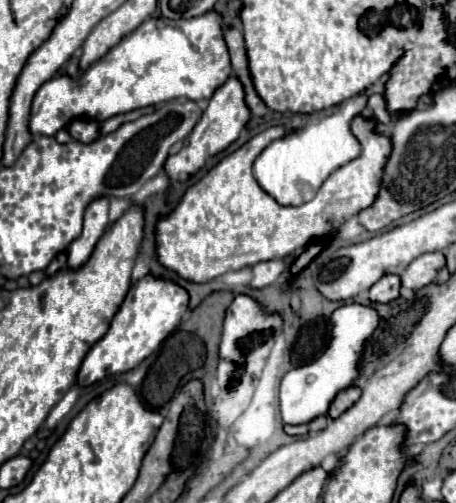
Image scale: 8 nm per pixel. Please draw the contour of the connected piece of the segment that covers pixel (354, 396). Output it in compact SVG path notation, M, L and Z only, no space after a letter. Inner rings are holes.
M356 385L350 387L350 389L346 389L346 391L342 391L342 393L338 393L336 399L334 399L332 405L330 405L328 415L330 415L332 419L340 417L340 413L344 413L346 409L350 409L358 399L360 399L360 389L358 389Z

